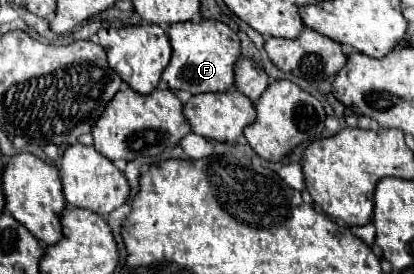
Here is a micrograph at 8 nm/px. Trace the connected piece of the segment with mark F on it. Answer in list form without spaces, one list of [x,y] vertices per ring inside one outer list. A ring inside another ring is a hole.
[[[200,19],[172,25],[168,31],[172,45],[170,65],[162,73],[162,81],[174,89],[186,89],[192,95],[198,93],[218,93],[234,87],[234,65],[240,59],[240,39],[222,21]]]

